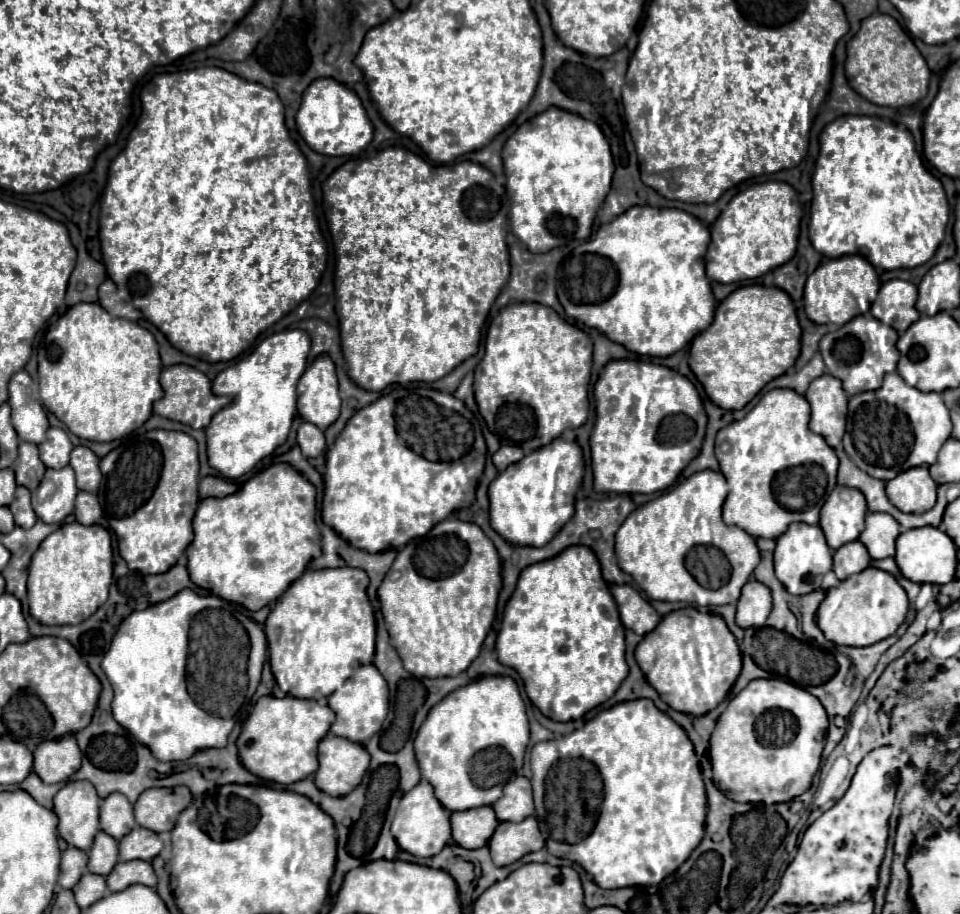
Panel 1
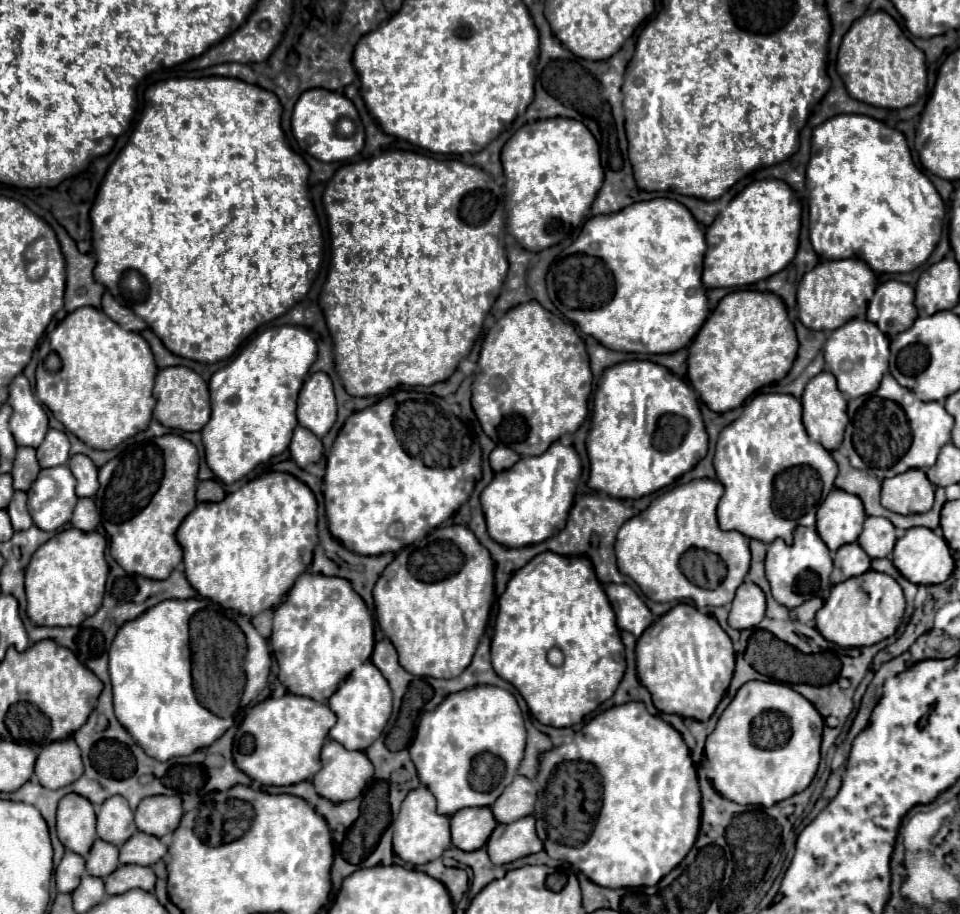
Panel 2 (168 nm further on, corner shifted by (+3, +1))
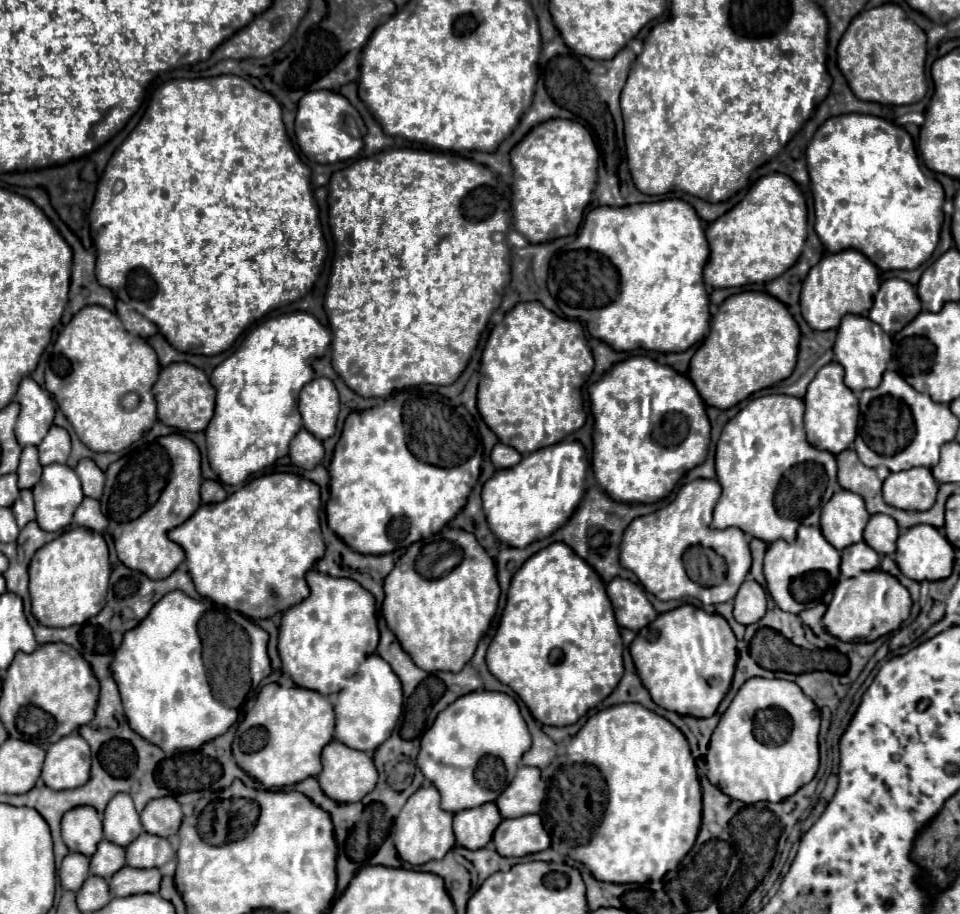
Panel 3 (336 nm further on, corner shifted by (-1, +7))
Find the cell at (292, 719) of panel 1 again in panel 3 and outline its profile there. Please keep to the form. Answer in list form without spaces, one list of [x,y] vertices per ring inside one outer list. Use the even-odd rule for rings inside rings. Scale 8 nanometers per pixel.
[[[267,684],[261,688],[253,710],[247,712],[245,720],[239,726],[241,726],[239,730],[247,730],[251,726],[267,728],[269,742],[259,752],[235,754],[237,764],[249,776],[255,776],[255,780],[259,780],[265,788],[281,788],[293,786],[321,772],[321,750],[333,738],[335,712],[333,704],[315,690]]]

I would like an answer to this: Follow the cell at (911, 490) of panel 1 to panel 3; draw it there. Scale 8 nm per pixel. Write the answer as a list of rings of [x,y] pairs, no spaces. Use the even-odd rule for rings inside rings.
[[[909,468],[907,472],[889,474],[883,482],[883,498],[901,510],[929,510],[935,504],[937,480],[929,468]]]

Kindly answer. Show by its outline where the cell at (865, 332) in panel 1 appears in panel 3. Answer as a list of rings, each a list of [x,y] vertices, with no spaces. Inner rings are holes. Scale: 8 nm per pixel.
[[[847,314],[837,330],[837,340],[833,346],[835,360],[845,368],[845,384],[853,392],[863,392],[867,388],[877,388],[887,364],[892,358],[893,341],[873,320],[865,316]]]

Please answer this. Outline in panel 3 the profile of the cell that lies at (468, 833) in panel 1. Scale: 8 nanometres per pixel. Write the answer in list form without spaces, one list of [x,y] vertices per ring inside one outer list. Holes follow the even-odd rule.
[[[493,802],[471,808],[467,812],[457,812],[453,818],[453,832],[457,844],[469,850],[479,850],[487,846],[501,820],[503,818],[499,816],[499,810]]]

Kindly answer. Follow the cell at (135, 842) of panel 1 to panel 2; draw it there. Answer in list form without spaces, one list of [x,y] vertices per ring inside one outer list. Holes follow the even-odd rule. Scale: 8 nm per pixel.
[[[137,832],[133,834],[121,848],[119,848],[119,862],[121,864],[137,864],[137,866],[153,866],[167,854],[167,846],[151,836]]]

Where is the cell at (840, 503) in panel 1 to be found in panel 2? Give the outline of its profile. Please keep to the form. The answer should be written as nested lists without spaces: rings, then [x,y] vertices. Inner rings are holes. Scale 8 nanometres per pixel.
[[[835,488],[817,510],[817,532],[831,552],[859,538],[867,514],[855,494]]]

